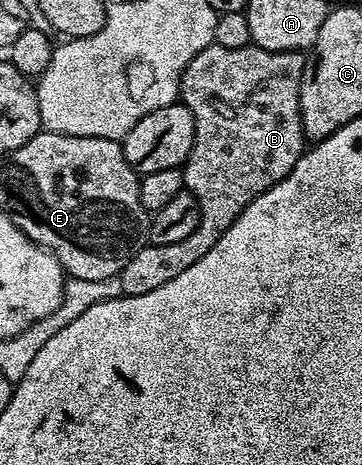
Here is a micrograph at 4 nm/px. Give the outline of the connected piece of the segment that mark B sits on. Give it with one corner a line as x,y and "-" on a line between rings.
211,45
198,52
190,64
186,64
186,72
182,72
179,101
194,116
194,144
190,156
182,167
184,171
184,189
190,191
198,200
200,219
198,228
186,236
186,240
178,240
178,244
162,244
143,246
122,268
118,277
122,280
124,294
142,296
146,292
154,292
154,288
162,288
174,276
186,272
197,260
202,260
218,240
222,240
222,232
242,216
242,212
262,192
274,188
298,164
304,155
306,139
300,115
300,81
304,71
305,55
299,50
267,50
261,46
250,45
246,48
222,48

